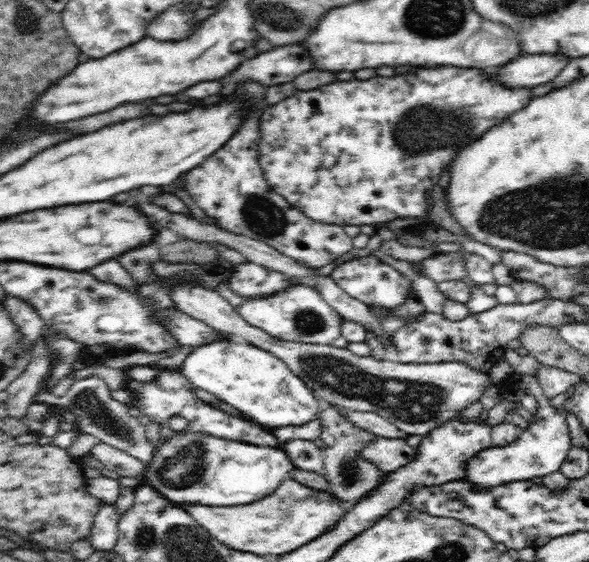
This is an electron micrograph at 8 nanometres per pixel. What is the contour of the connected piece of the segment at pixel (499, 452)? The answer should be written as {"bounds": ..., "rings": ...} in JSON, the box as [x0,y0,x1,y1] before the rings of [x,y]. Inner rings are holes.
{"bounds":[461,373,571,490],"rings":[[[512,373],[511,377],[525,394],[531,394],[538,400],[540,407],[535,414],[536,419],[531,422],[528,429],[519,434],[519,438],[503,447],[489,447],[477,452],[464,462],[464,473],[461,480],[468,482],[473,490],[483,488],[495,488],[501,484],[507,484],[516,480],[530,480],[532,478],[543,478],[549,474],[555,474],[561,470],[561,465],[567,459],[571,446],[570,428],[565,414],[557,412],[556,408],[549,403],[549,398],[544,394],[538,378],[528,375]]]}

